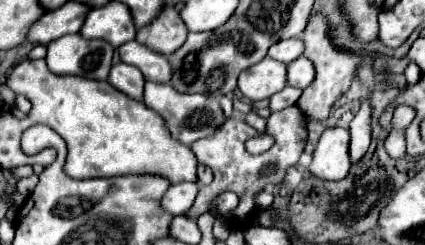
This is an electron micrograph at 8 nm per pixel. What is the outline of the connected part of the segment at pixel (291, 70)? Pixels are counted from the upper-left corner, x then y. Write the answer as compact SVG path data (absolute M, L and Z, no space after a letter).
M298 57L296 61L288 63L288 85L306 89L314 81L314 67L306 57Z

